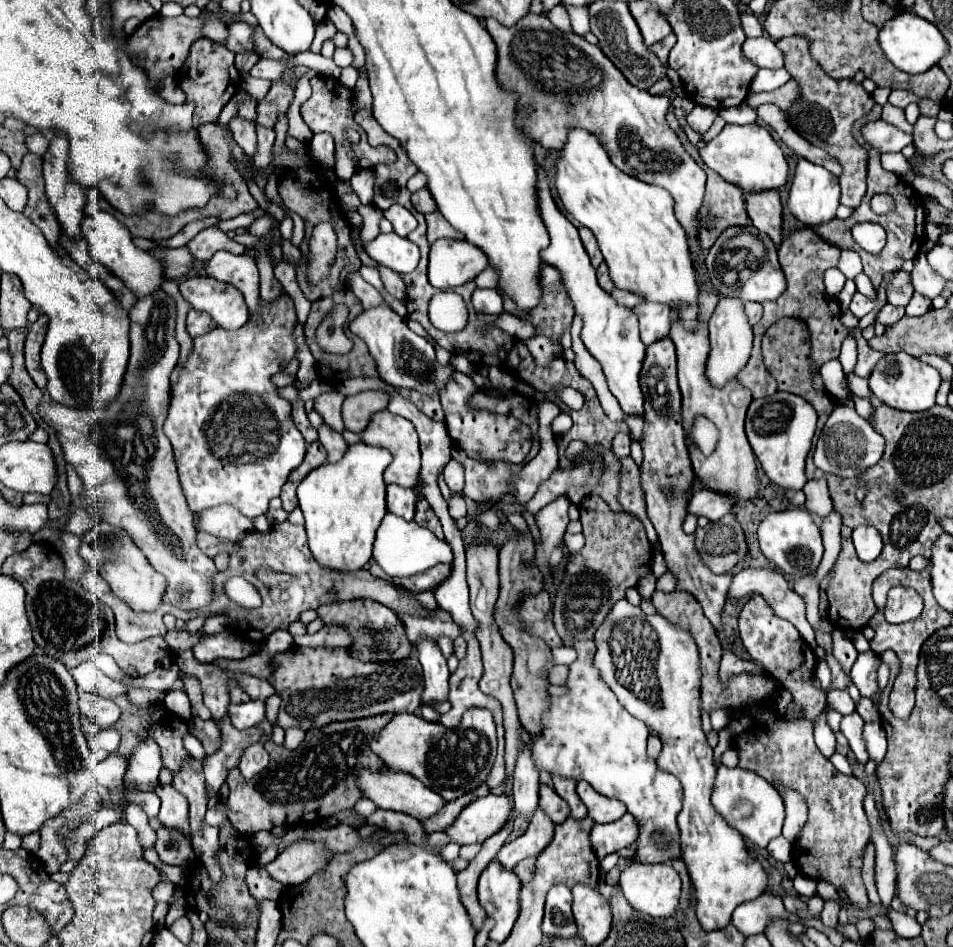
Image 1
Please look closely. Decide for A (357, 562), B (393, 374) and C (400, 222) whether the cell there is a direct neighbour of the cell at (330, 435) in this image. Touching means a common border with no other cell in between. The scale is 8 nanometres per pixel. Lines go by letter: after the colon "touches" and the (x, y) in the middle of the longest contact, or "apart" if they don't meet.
A: touches (340, 459)
B: apart
C: apart

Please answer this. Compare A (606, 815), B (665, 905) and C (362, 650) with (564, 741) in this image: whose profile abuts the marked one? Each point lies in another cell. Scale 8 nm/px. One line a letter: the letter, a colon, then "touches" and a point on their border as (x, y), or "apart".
A: touches (603, 794)
B: touches (650, 863)
C: apart

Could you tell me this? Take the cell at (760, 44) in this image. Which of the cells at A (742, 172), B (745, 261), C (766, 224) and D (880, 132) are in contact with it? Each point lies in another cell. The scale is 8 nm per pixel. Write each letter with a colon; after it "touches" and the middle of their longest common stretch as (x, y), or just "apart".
A: apart
B: apart
C: apart
D: apart

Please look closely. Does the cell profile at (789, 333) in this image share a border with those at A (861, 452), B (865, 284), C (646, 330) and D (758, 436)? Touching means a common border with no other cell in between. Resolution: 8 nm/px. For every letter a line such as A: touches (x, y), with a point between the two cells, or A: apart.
A: touches (830, 413)
B: apart
C: apart
D: touches (803, 399)

